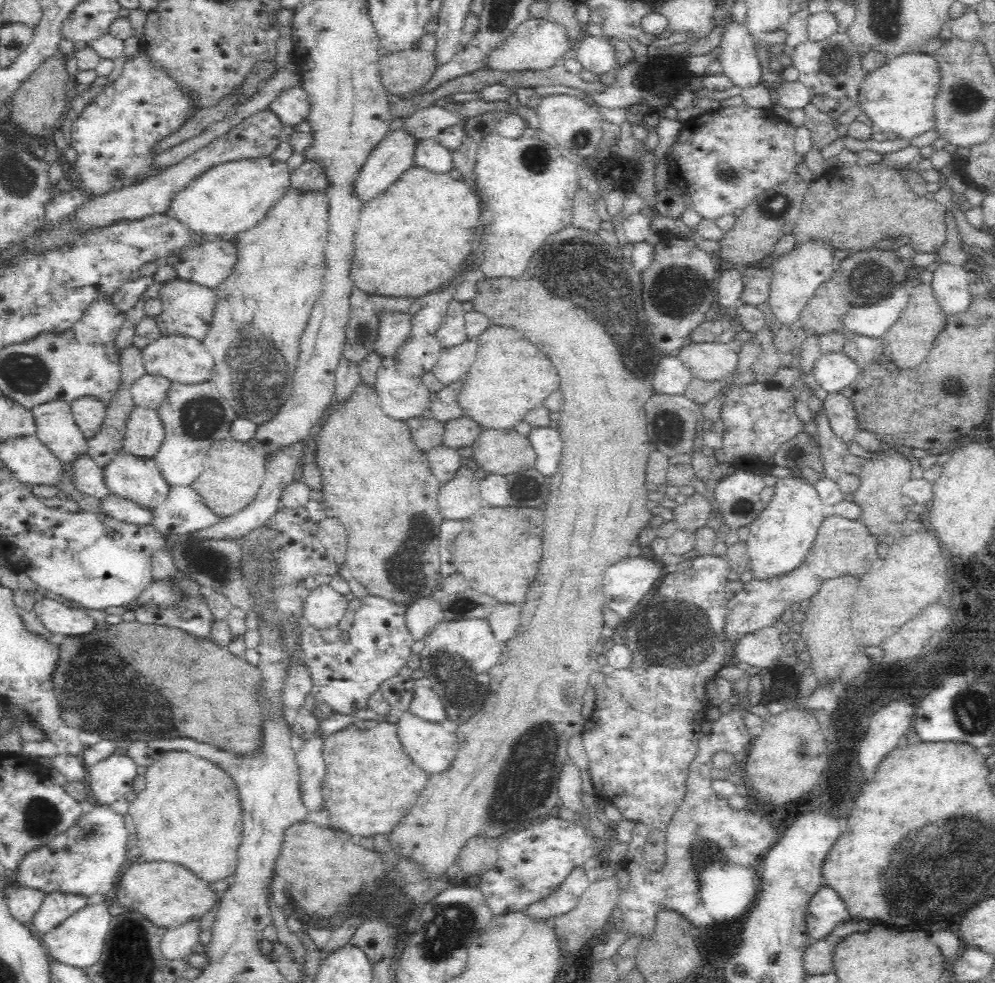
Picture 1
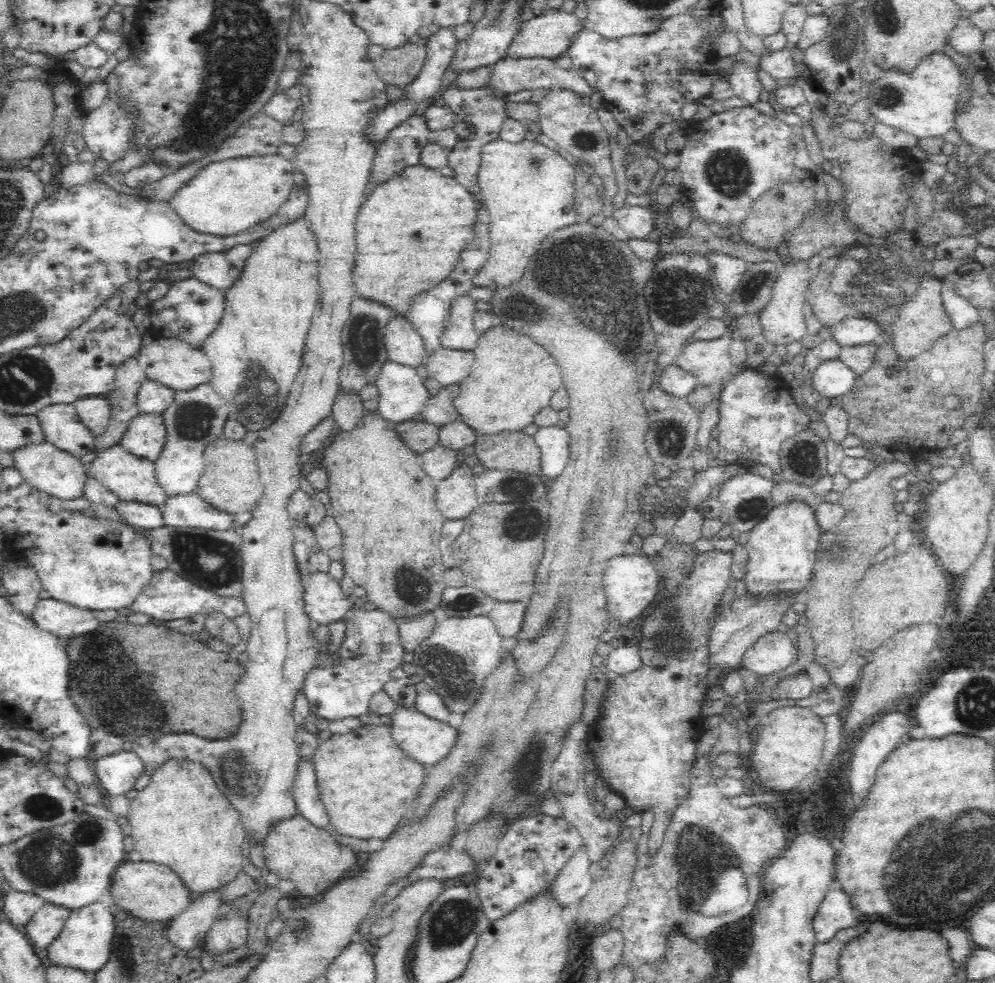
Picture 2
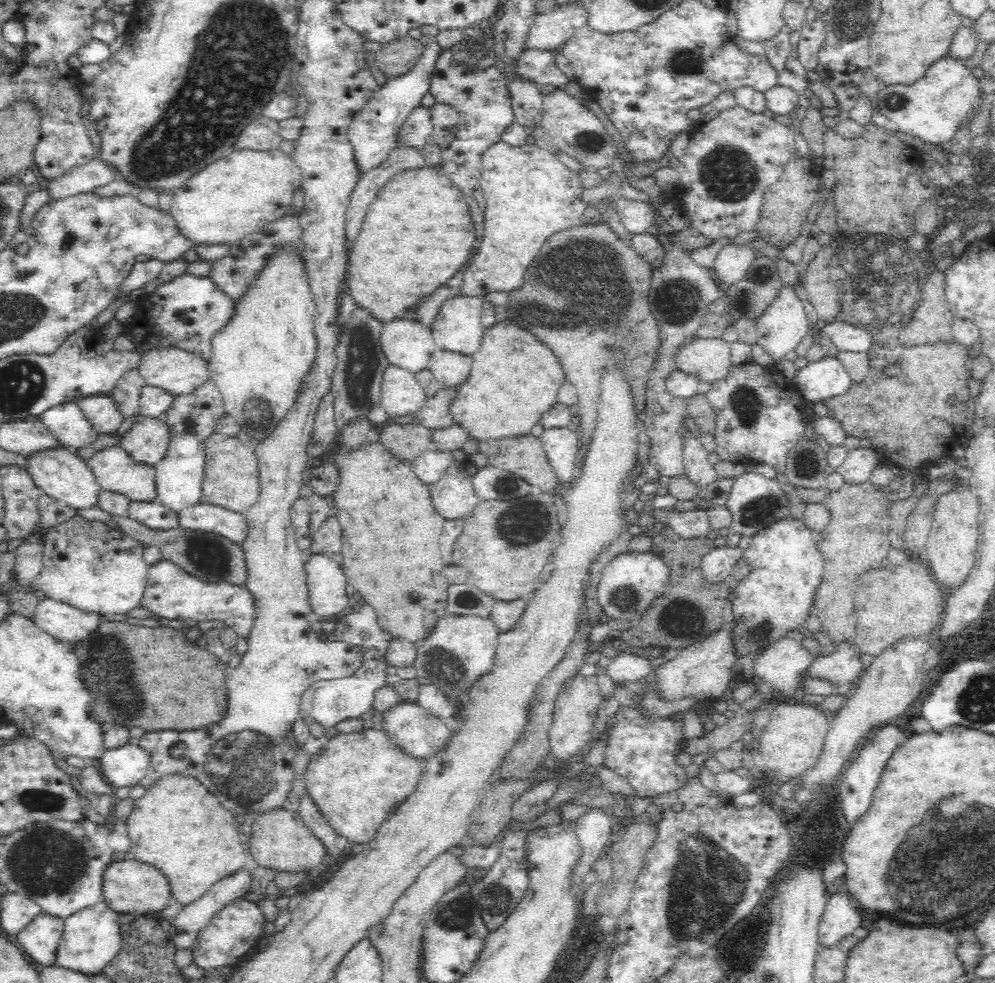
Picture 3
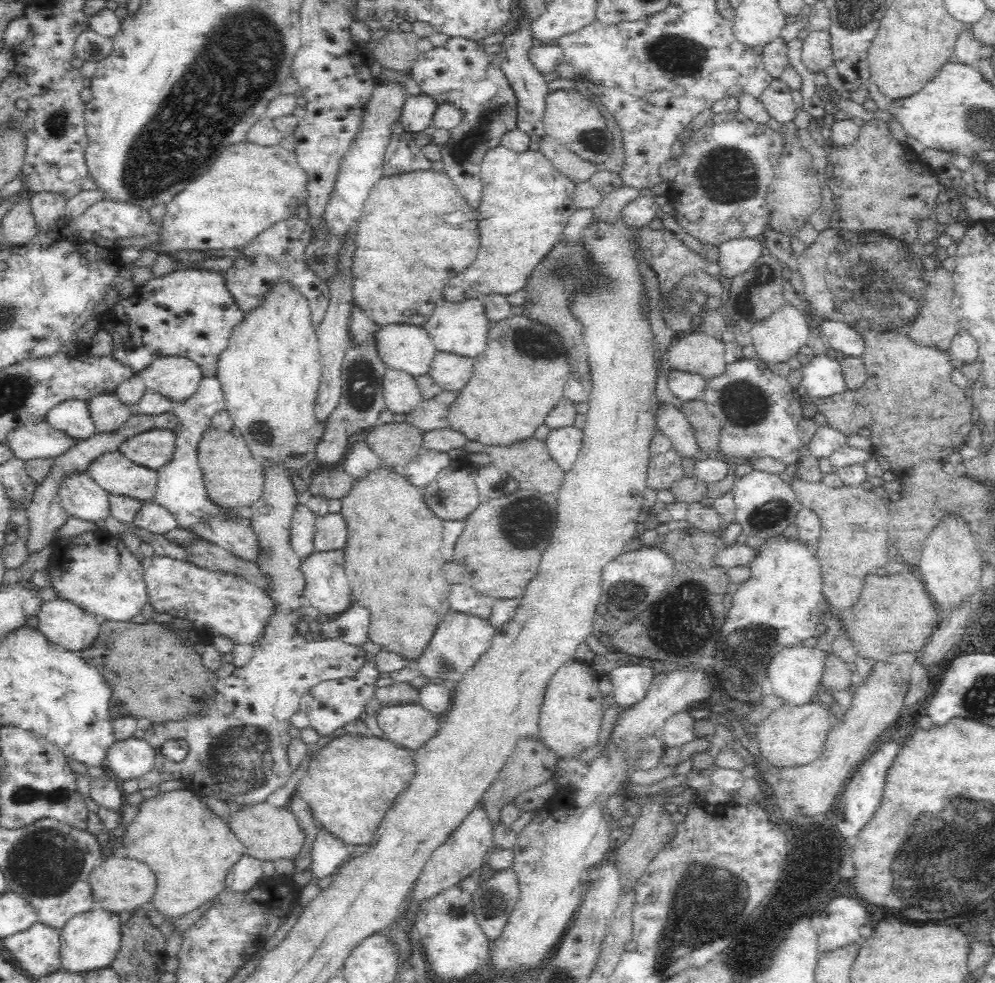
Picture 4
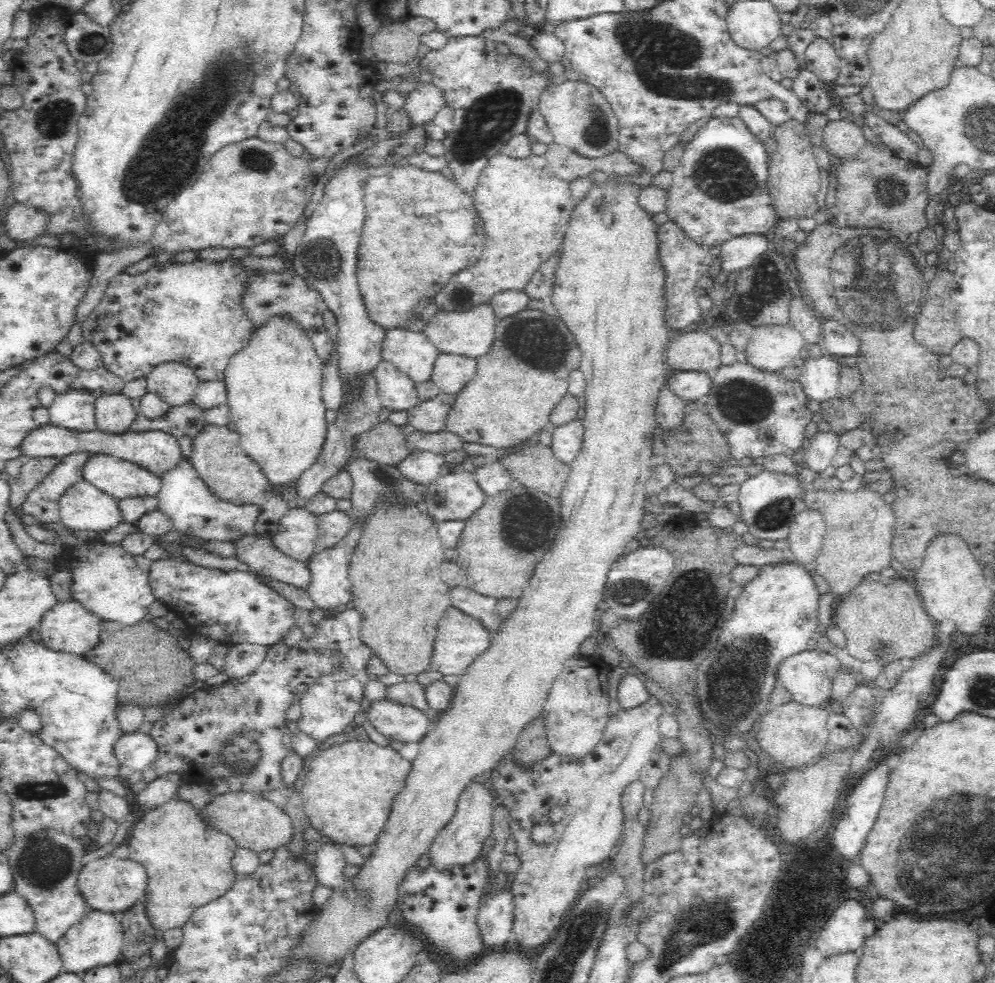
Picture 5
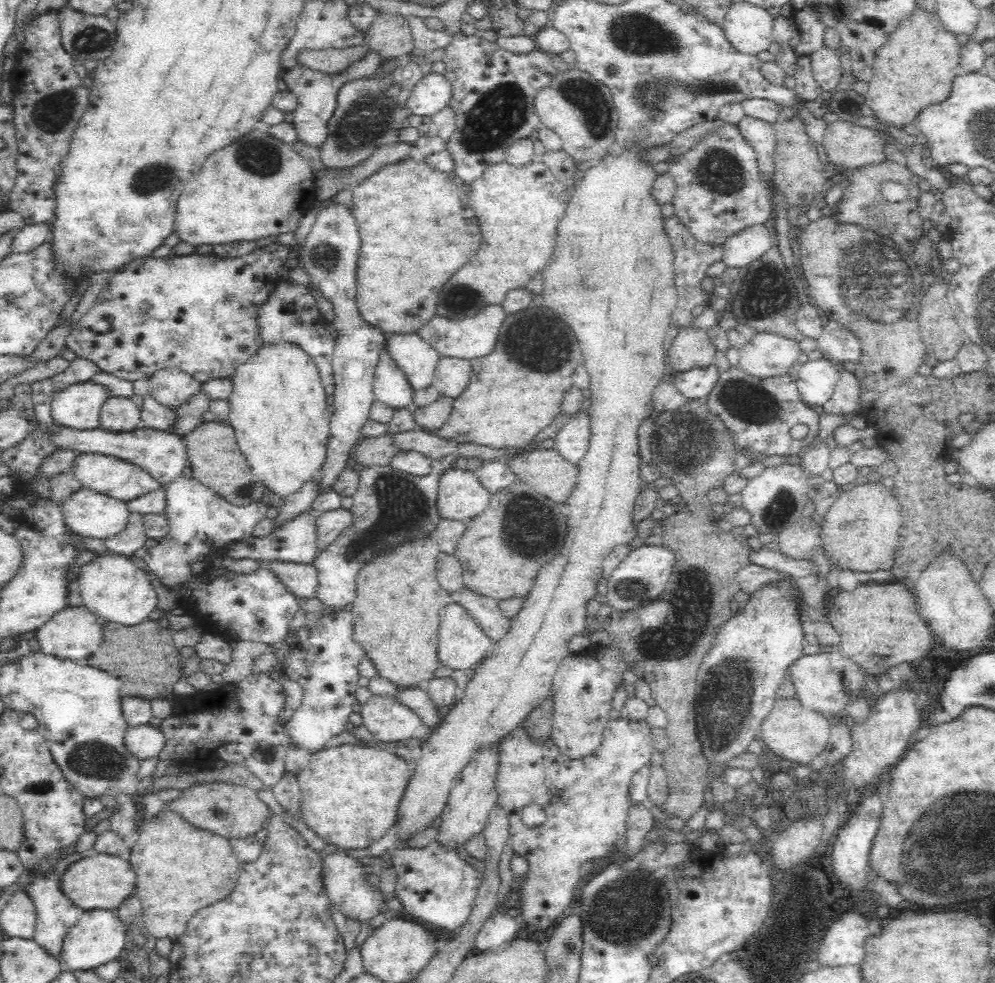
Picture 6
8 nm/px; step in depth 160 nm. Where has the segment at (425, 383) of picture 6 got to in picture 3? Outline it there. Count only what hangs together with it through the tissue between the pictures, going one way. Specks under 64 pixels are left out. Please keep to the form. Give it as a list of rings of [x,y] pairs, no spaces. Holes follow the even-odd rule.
[[[413,318],[386,321],[379,338],[390,365],[417,373],[427,368],[436,346],[430,329]]]

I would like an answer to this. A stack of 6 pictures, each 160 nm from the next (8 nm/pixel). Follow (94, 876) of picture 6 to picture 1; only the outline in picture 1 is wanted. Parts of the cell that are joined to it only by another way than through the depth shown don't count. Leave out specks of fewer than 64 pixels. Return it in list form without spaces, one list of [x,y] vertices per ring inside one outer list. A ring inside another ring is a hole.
[[[146,862],[129,866],[113,892],[118,894],[120,904],[128,910],[144,915],[156,926],[176,928],[194,920],[200,921],[219,903],[221,895],[216,894],[210,883],[186,866],[174,862]]]

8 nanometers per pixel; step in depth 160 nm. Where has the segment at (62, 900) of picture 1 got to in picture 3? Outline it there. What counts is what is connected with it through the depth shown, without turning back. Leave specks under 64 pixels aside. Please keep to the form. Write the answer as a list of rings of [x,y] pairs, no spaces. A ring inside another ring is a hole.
[[[48,913],[37,914],[15,935],[25,954],[38,965],[54,965],[57,946],[65,928],[64,919]]]

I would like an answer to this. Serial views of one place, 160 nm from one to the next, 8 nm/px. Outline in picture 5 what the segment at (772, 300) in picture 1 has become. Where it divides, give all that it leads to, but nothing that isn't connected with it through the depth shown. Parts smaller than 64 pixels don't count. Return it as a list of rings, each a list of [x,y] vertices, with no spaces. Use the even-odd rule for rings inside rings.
[[[792,321],[774,323],[754,328],[745,348],[746,360],[750,365],[770,372],[794,367],[794,361],[805,348],[804,337]]]

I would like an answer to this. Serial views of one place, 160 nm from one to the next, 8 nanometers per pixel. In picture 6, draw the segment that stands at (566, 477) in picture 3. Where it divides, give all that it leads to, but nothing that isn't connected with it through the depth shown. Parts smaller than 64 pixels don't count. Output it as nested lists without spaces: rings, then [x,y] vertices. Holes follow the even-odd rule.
[[[578,412],[571,415],[567,424],[553,438],[553,448],[568,462],[577,464],[586,454],[589,436],[589,416],[584,412]]]

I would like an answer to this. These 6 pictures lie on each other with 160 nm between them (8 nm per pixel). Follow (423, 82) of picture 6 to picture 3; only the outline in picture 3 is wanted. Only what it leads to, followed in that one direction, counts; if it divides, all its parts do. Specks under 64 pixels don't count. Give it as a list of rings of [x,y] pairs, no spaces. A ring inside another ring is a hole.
[[[419,107],[402,124],[398,132],[397,145],[410,147],[421,154],[430,141],[433,130],[430,108]]]

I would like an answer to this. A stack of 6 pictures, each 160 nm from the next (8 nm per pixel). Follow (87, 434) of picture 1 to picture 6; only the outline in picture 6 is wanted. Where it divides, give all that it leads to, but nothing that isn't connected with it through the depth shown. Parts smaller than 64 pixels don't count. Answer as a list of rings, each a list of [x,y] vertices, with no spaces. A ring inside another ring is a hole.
[[[108,396],[99,412],[99,428],[102,430],[122,432],[137,428],[141,412],[130,397]]]

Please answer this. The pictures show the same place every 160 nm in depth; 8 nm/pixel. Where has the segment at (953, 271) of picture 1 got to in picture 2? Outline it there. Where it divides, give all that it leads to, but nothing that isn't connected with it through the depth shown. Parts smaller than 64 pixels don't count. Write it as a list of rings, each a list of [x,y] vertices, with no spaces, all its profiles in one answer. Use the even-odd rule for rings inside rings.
[[[961,271],[948,272],[938,278],[941,286],[941,299],[944,310],[951,318],[954,329],[969,327],[979,319],[979,310],[976,305],[970,303],[962,294],[958,293]]]

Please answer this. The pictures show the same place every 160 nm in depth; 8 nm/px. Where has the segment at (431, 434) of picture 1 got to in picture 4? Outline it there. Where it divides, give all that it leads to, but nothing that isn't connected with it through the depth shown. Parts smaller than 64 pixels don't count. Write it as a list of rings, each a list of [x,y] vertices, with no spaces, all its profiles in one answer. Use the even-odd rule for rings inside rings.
[[[406,423],[376,424],[366,430],[368,446],[388,467],[406,466],[423,448],[424,431]]]

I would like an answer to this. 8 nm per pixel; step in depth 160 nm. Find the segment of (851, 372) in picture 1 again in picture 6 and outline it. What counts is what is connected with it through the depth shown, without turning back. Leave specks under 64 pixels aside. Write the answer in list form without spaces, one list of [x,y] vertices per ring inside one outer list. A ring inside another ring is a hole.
[[[823,356],[821,359],[808,359],[799,364],[798,372],[796,385],[806,404],[820,406],[830,400],[840,378],[838,364]]]

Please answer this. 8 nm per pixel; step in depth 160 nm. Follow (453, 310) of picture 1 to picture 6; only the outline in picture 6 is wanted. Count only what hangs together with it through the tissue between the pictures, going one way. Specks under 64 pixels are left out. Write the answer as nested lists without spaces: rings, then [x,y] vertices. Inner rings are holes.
[[[486,305],[470,316],[461,319],[449,319],[440,315],[432,317],[420,330],[420,336],[441,356],[463,358],[471,361],[473,358],[490,354],[498,340],[502,321],[507,317],[500,305]]]

